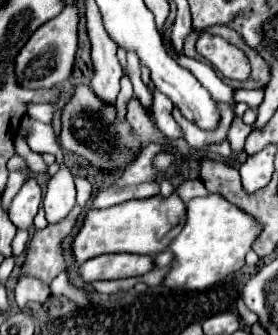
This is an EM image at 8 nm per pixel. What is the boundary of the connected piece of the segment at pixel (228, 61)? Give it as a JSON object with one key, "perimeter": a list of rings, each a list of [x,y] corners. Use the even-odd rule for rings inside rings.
{"perimeter":[[[202,34],[196,44],[196,50],[226,78],[246,80],[250,74],[250,64],[244,52],[236,46],[230,46],[220,36]]]}

